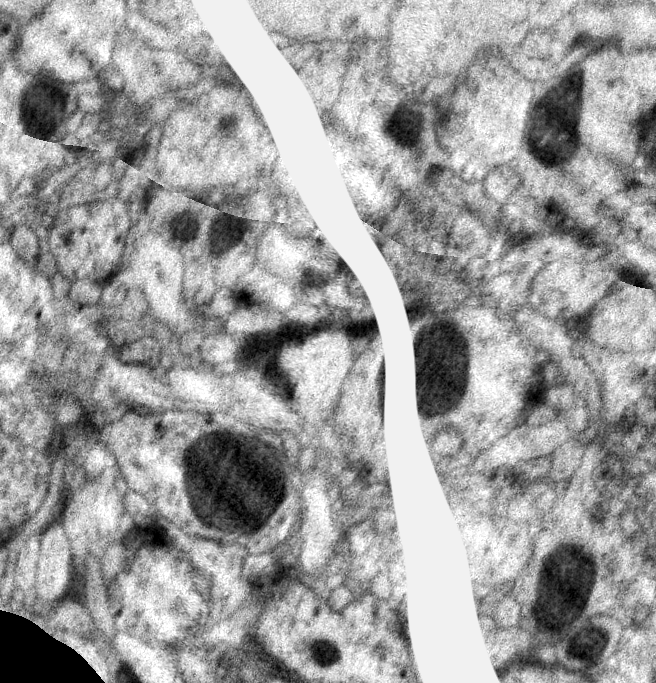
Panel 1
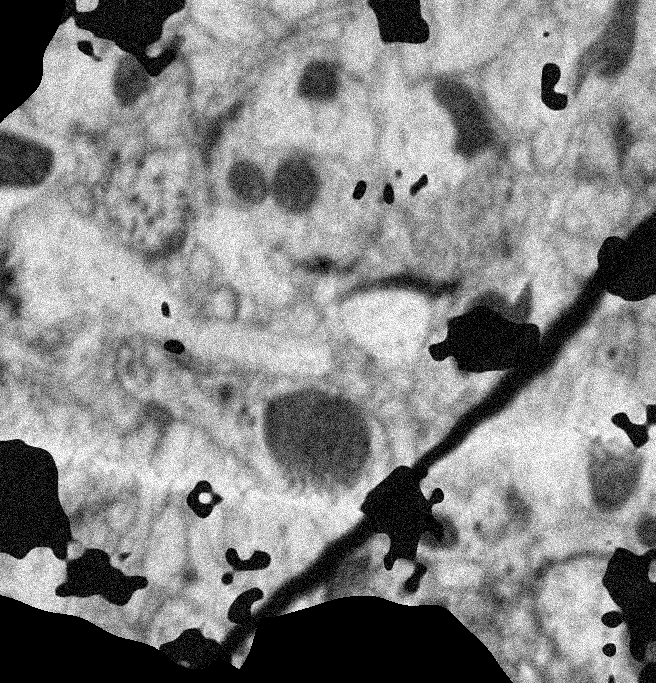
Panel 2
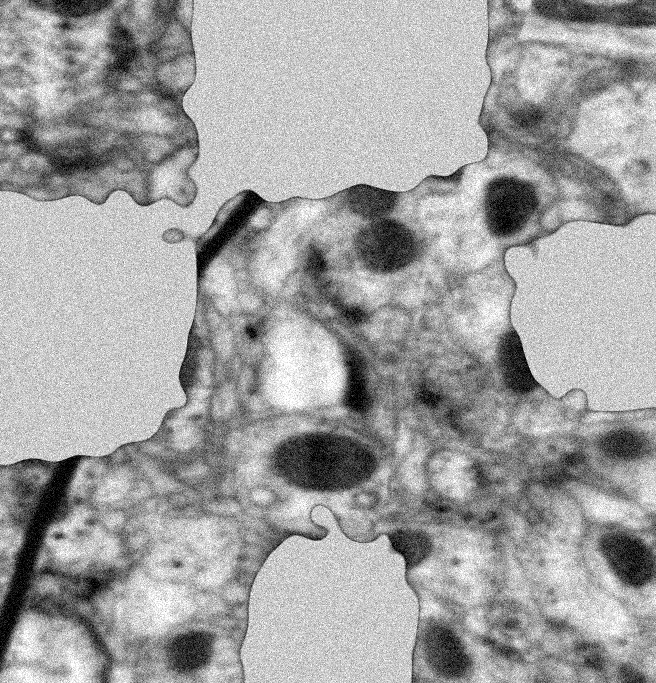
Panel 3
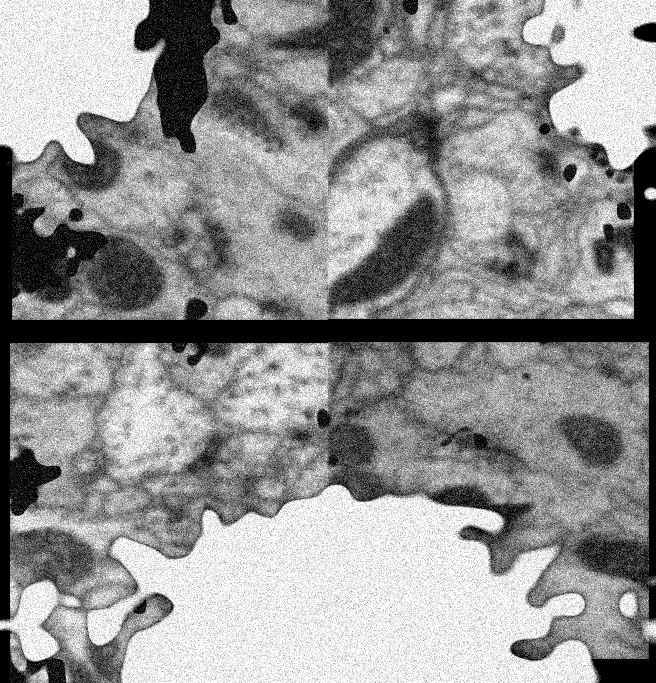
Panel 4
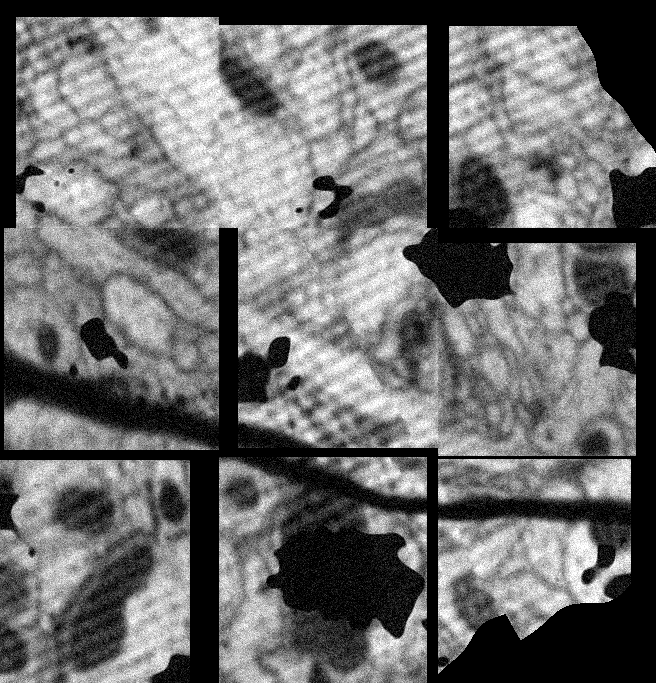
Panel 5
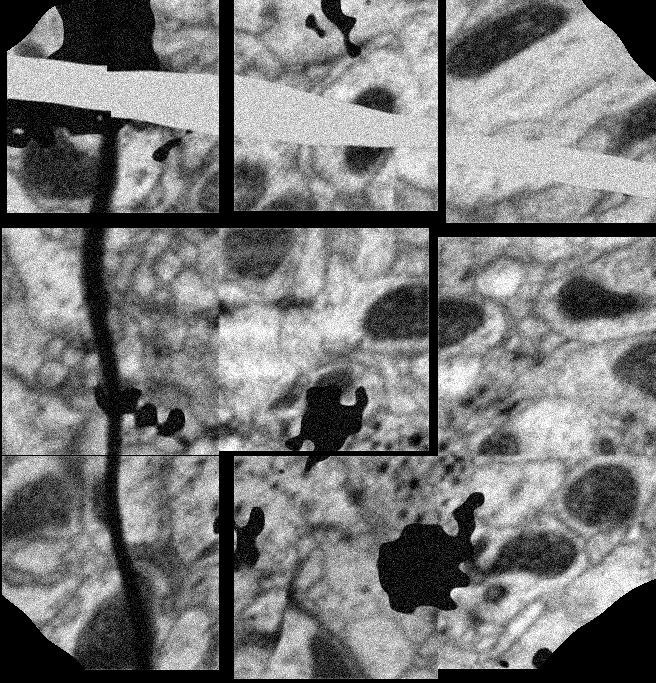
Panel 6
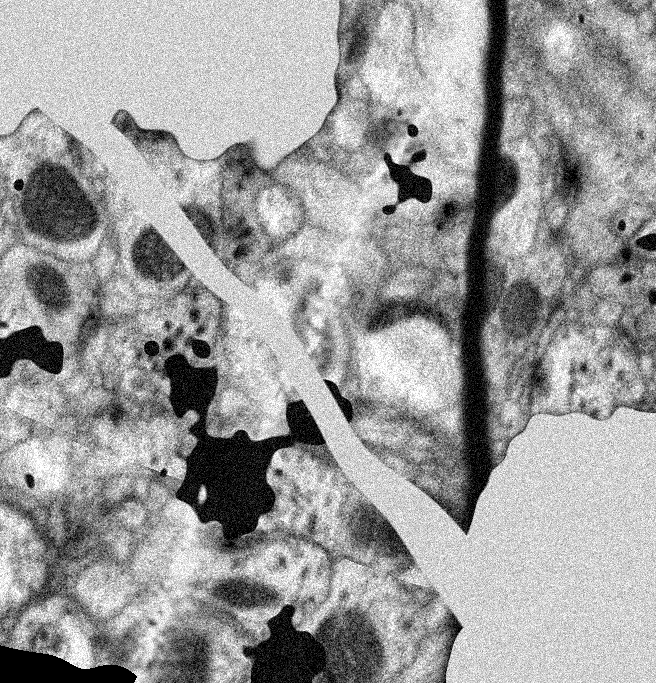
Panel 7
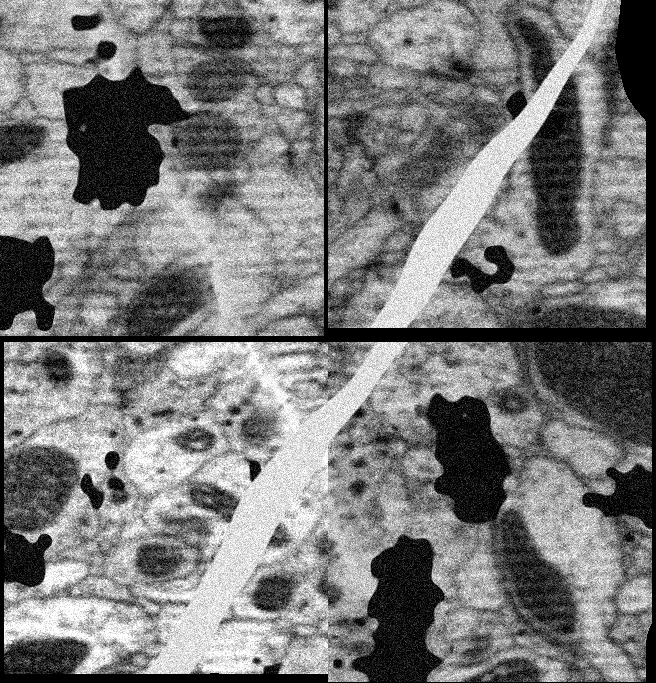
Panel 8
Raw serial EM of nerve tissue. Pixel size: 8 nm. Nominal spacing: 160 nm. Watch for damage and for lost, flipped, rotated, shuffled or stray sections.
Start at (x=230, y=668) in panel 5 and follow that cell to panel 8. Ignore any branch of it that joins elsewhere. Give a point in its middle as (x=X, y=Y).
(x=589, y=454)

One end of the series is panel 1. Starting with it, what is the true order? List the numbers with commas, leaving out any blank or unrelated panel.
1, 2, 3, 7, 4, 6, 8, 5

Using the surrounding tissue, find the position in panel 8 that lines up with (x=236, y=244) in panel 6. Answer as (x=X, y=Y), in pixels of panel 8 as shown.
(x=226, y=125)

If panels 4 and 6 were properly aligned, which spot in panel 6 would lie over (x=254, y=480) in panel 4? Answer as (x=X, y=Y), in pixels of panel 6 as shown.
(x=143, y=275)

